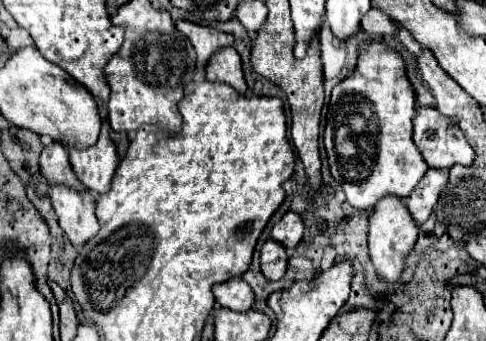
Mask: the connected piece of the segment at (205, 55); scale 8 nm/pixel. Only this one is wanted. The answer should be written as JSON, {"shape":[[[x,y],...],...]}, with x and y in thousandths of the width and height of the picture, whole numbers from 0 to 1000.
{"shape":[[[364,62],[360,73],[397,126],[401,155],[405,155],[405,202],[414,214],[422,208],[422,191],[442,150],[479,132],[479,103],[467,103],[467,97],[455,97],[455,91],[442,91],[430,79],[409,79],[389,62]]]}

